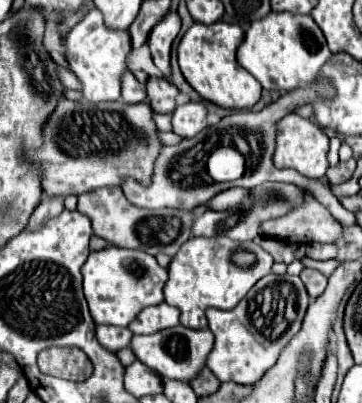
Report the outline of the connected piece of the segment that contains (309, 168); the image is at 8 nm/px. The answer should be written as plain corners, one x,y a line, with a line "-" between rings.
298,113
286,115
278,123
276,135
276,151
274,151
274,165
278,169
296,169
300,175
310,179
320,179
326,175
328,169
328,135
316,123
302,119

